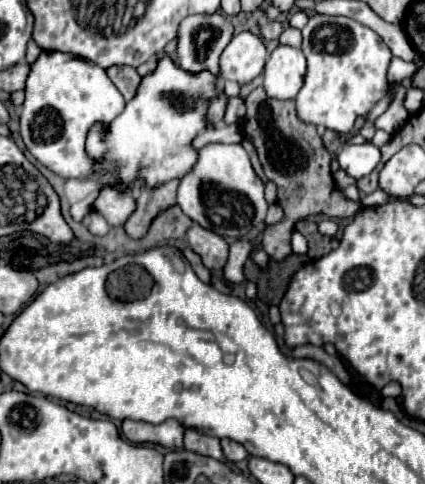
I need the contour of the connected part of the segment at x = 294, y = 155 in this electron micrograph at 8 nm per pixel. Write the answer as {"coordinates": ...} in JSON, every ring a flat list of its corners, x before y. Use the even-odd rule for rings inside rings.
{"coordinates":[[259,86,245,98,245,106,247,112,239,122,241,132,257,148,265,176,277,184,277,204,285,210,283,220,275,226,267,226,263,236,263,250,267,256,275,262,281,262,291,254,289,242,297,220,315,214,325,214,327,218,353,218,357,214,357,202,341,196,329,166,333,154,323,146,317,128,297,118,293,100,281,102,269,98,263,86]]}

